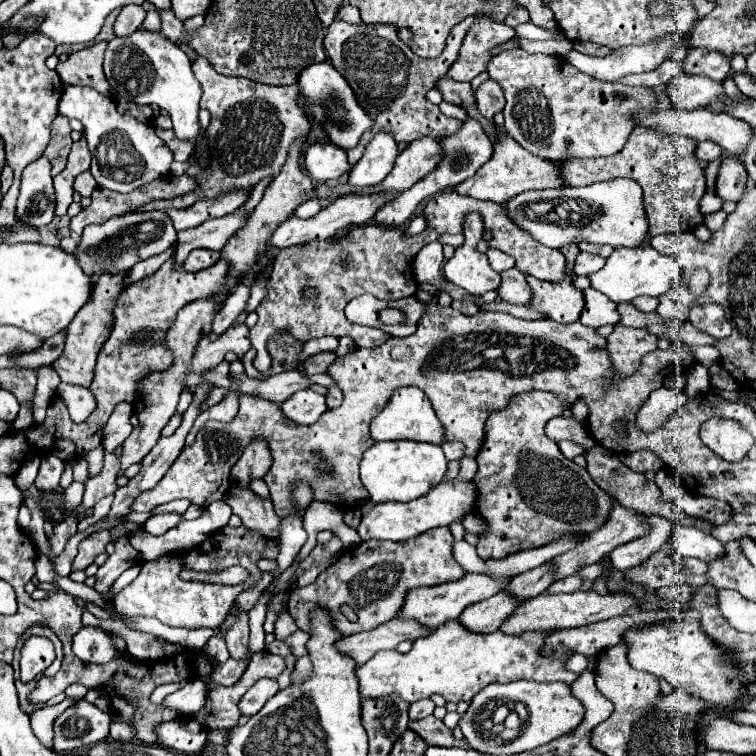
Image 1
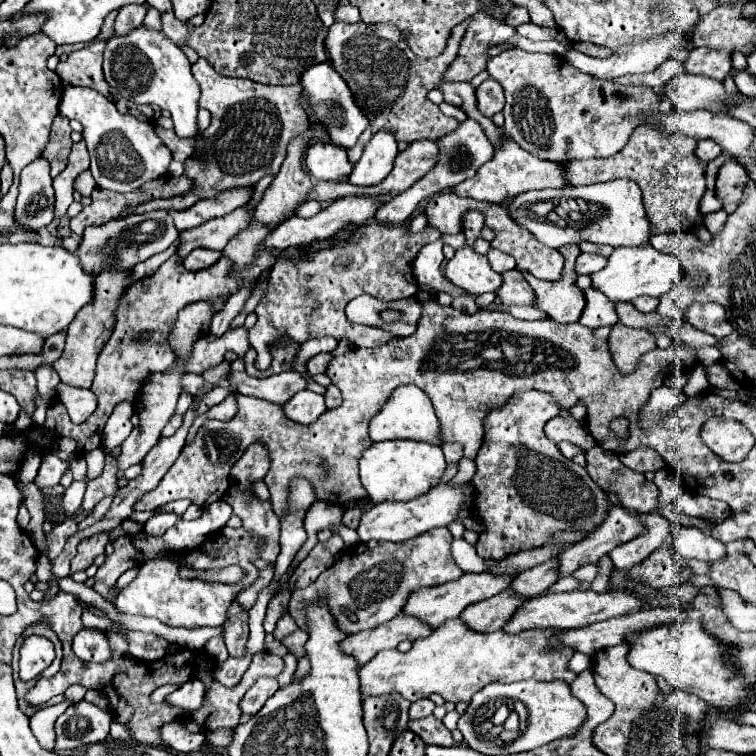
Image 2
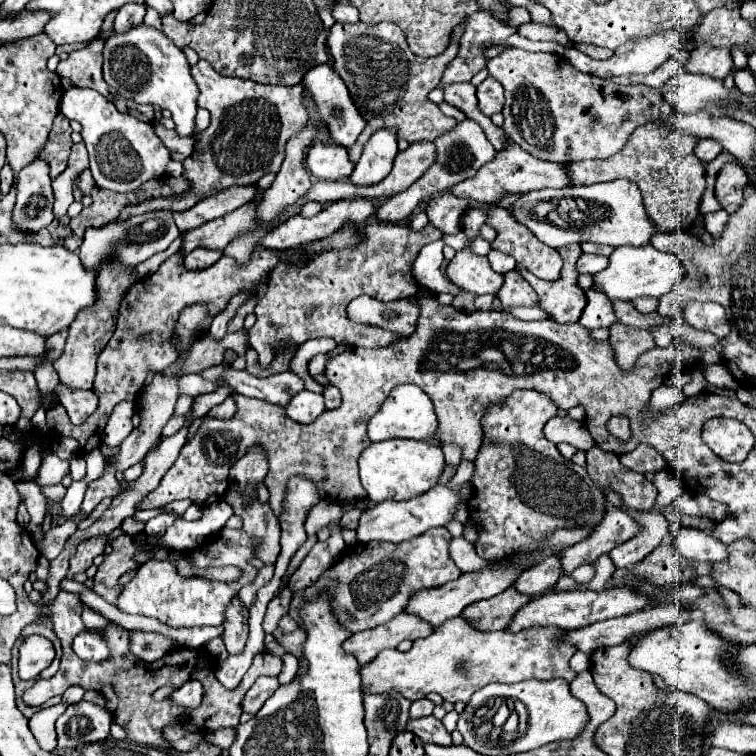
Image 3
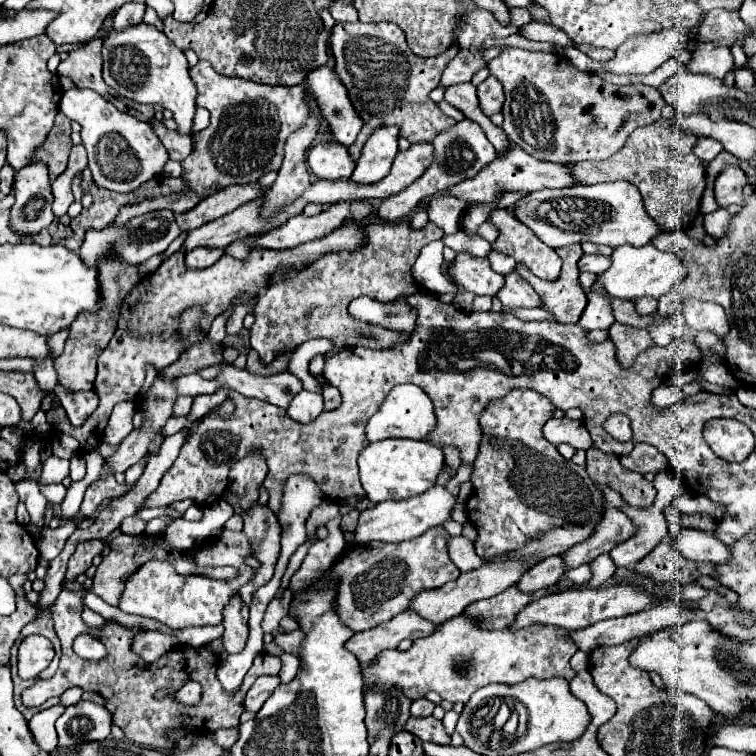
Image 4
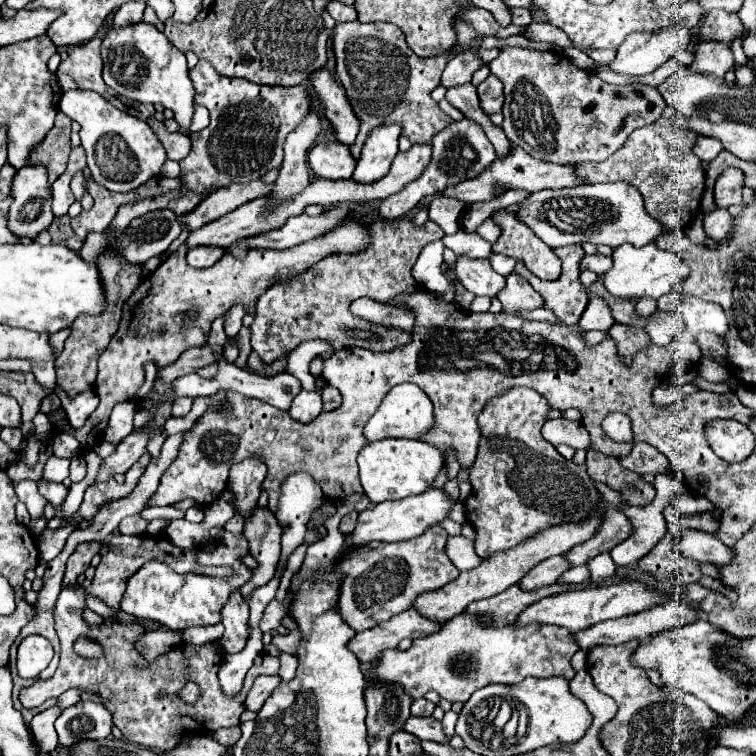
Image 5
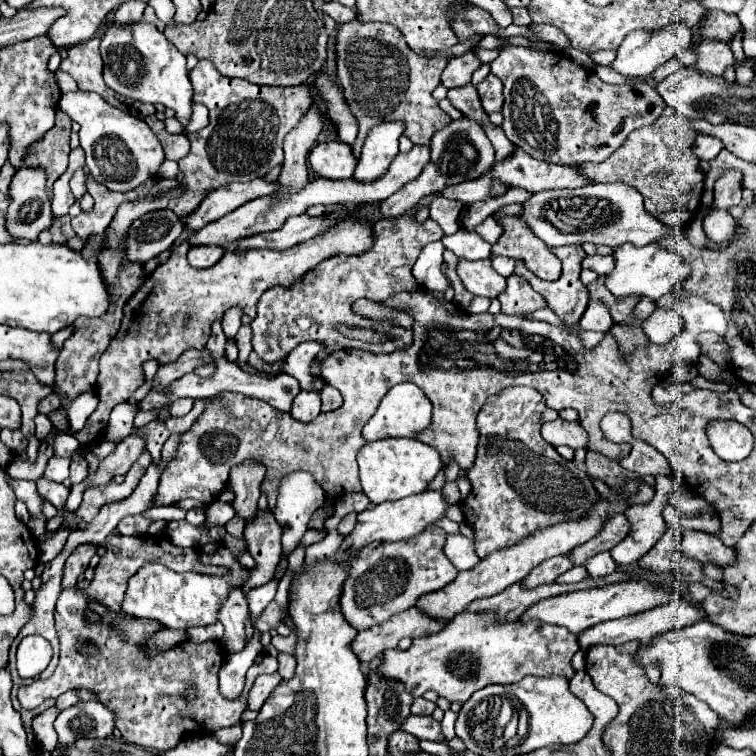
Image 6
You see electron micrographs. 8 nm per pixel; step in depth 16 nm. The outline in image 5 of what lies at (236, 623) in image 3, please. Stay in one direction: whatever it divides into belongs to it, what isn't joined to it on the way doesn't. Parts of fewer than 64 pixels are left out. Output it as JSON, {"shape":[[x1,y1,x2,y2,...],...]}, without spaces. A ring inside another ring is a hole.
{"shape":[[236,590,228,598,228,604,220,610,220,622,224,624,222,646,228,654,236,654,246,646,246,622,248,622,248,602,242,592]]}

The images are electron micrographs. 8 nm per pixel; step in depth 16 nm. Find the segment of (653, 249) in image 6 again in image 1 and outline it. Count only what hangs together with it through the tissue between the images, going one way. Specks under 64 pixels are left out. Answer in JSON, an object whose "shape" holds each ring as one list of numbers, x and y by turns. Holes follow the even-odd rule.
{"shape":[[640,246,640,248,616,248,606,266,594,274,590,274,592,288,604,292,612,302,630,302,638,296,662,296,666,294,672,284,680,278,682,270,678,262,672,256,656,252,652,246]]}

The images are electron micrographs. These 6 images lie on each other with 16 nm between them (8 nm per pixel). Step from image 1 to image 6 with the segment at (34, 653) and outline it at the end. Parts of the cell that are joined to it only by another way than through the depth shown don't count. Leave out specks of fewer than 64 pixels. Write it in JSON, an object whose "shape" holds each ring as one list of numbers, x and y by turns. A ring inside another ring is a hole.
{"shape":[[26,636,16,650,16,666,22,678,34,678,44,671,52,658,50,642,42,636]]}

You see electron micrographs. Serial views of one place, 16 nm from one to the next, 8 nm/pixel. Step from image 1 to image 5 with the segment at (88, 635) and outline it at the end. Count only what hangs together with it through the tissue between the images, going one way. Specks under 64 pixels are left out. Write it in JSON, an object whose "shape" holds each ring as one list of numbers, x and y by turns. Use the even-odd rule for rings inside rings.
{"shape":[[80,638,80,640,76,642,76,652,78,652,80,656,88,656,88,658,98,658,98,656,102,656,100,644,96,644,96,642,90,640,90,638]]}

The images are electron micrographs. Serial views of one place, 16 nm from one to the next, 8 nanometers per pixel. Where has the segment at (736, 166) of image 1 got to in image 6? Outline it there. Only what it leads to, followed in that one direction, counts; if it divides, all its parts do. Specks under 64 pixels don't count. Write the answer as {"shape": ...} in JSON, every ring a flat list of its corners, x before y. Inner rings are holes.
{"shape":[[726,172,714,186,712,210,730,210,732,206,738,206,740,200,742,200,740,172]]}

